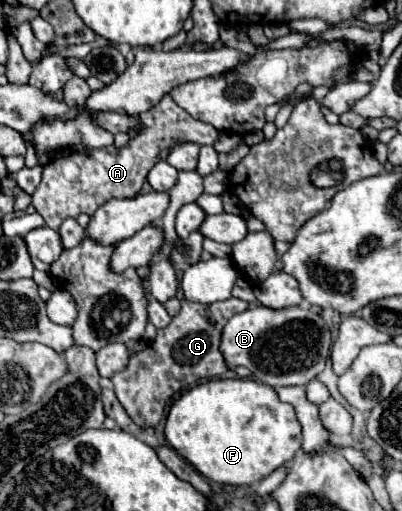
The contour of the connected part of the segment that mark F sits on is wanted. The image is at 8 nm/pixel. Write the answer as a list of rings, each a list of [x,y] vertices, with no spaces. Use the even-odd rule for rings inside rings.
[[[250,378],[208,380],[182,394],[168,412],[164,428],[168,444],[186,458],[208,480],[232,486],[258,484],[282,464],[290,462],[302,446],[302,426],[290,404],[282,402],[272,386],[258,384]]]

